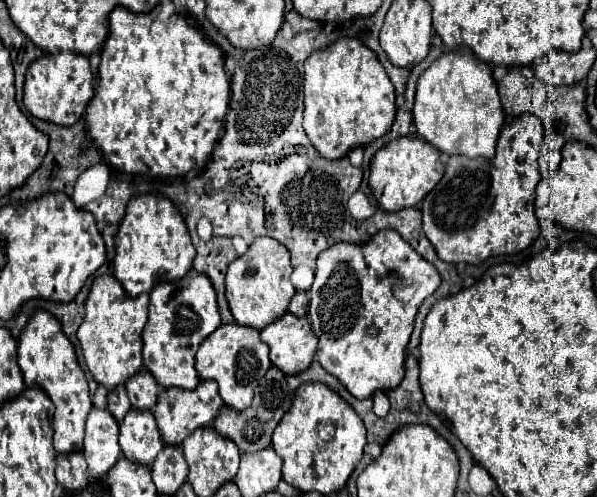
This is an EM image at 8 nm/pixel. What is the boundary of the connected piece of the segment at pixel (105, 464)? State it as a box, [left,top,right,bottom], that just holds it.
[85,407,121,479]

